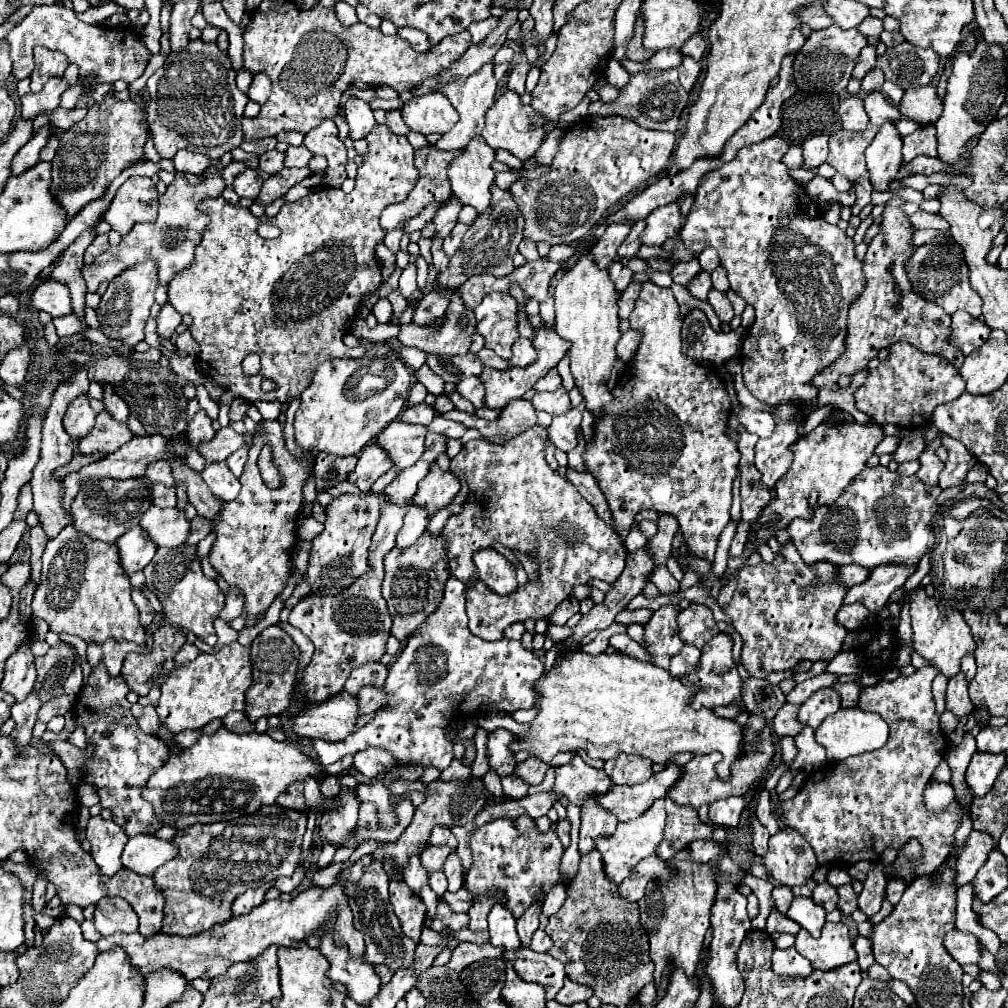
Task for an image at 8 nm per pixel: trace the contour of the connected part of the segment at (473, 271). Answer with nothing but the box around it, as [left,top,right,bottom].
[434,185,524,293]

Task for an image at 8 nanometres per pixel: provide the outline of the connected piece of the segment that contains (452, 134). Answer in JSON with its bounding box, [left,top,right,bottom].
[436,63,498,151]

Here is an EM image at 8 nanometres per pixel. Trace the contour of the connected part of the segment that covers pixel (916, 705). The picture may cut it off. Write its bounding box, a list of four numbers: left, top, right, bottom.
[776,665,960,875]

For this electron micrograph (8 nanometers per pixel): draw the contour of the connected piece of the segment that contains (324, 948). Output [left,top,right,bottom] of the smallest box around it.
[320,931,380,1005]

